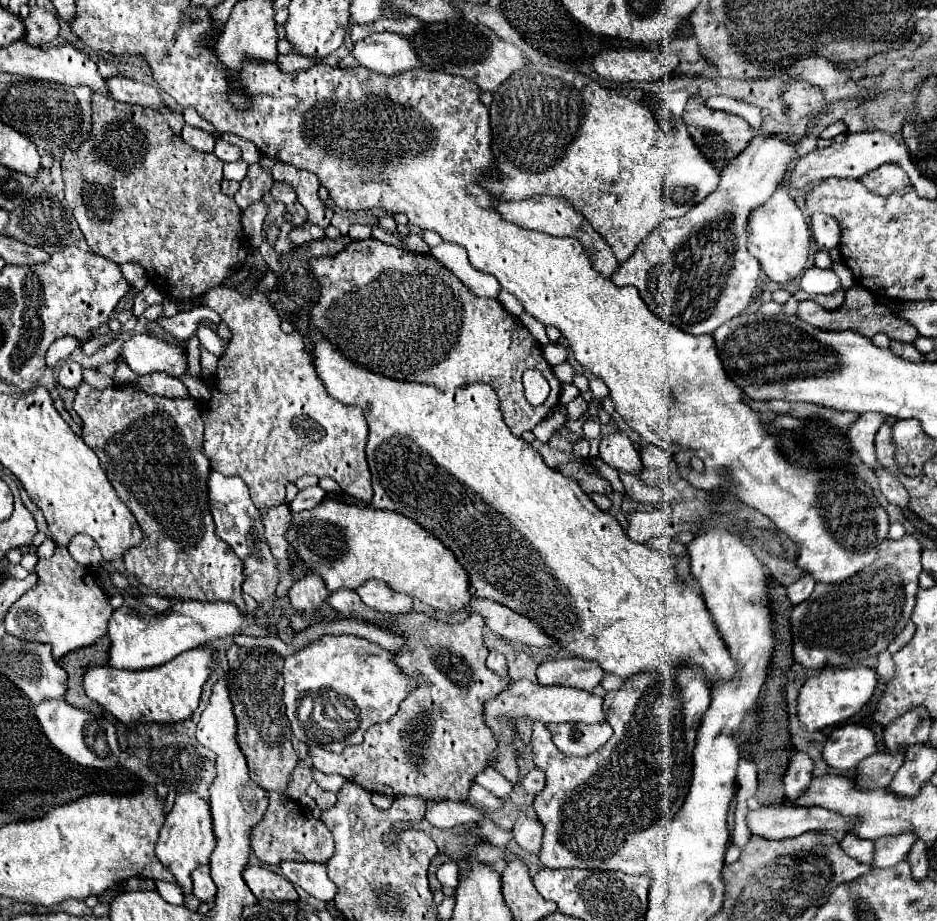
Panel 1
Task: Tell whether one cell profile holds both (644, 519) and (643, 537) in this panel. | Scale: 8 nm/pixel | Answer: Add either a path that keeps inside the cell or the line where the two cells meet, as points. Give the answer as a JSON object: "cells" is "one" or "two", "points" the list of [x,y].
{"cells":"one","points":[[643,528]]}

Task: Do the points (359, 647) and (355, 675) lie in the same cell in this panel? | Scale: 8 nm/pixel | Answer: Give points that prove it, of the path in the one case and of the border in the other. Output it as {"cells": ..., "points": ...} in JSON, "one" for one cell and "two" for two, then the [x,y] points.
{"cells":"one","points":[[350,660]]}

